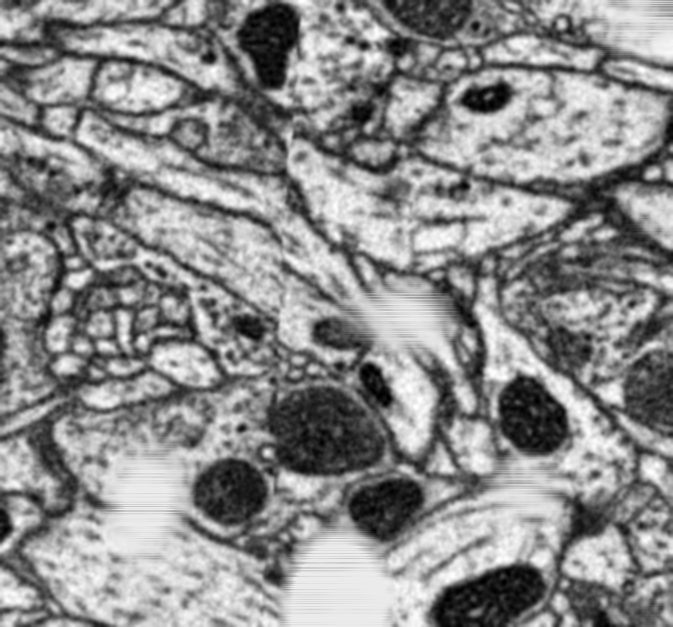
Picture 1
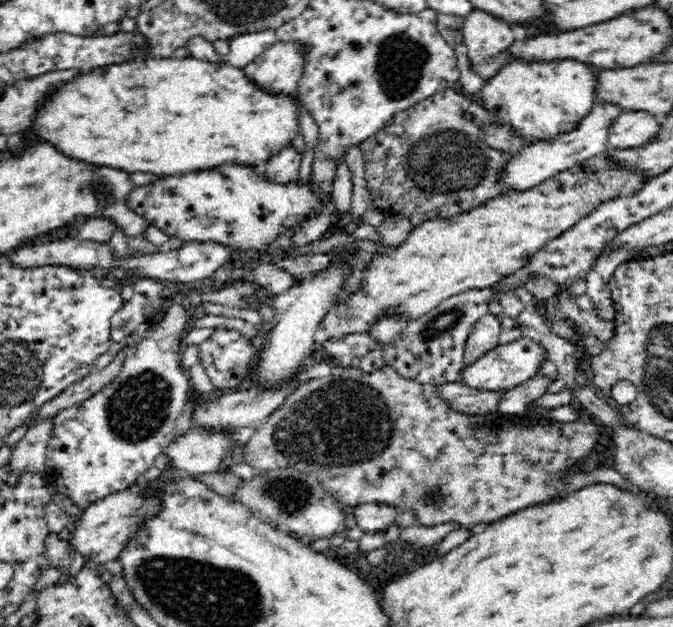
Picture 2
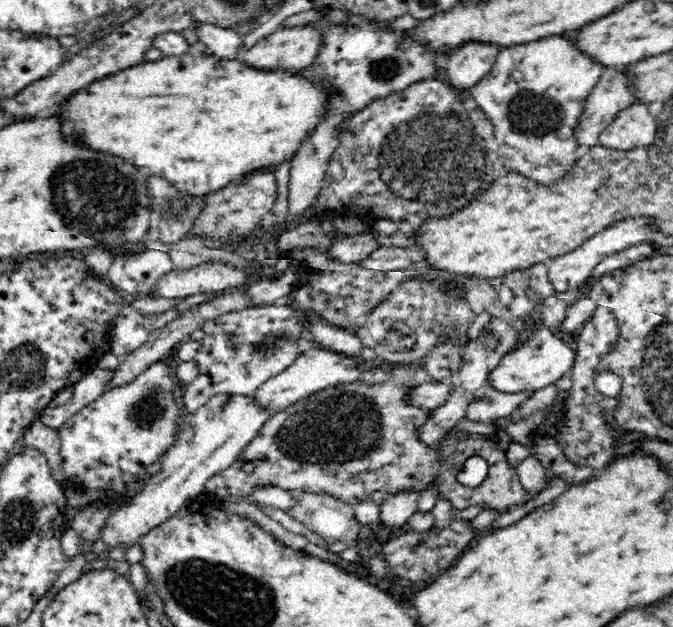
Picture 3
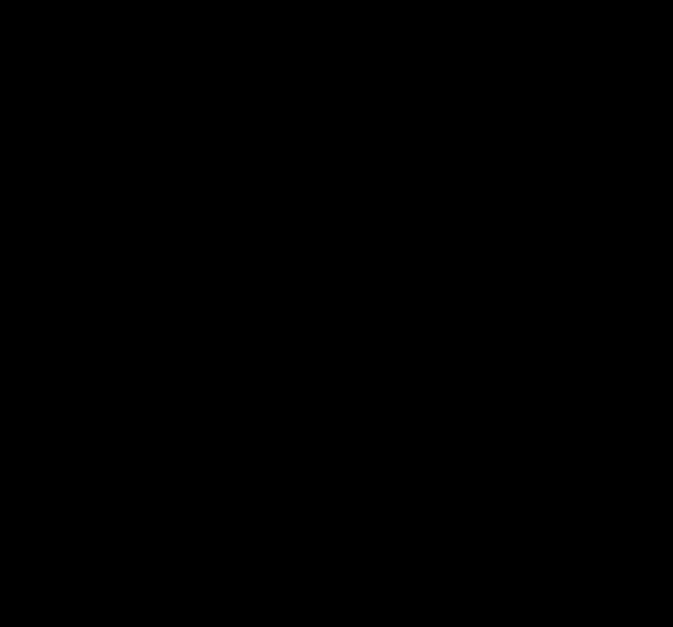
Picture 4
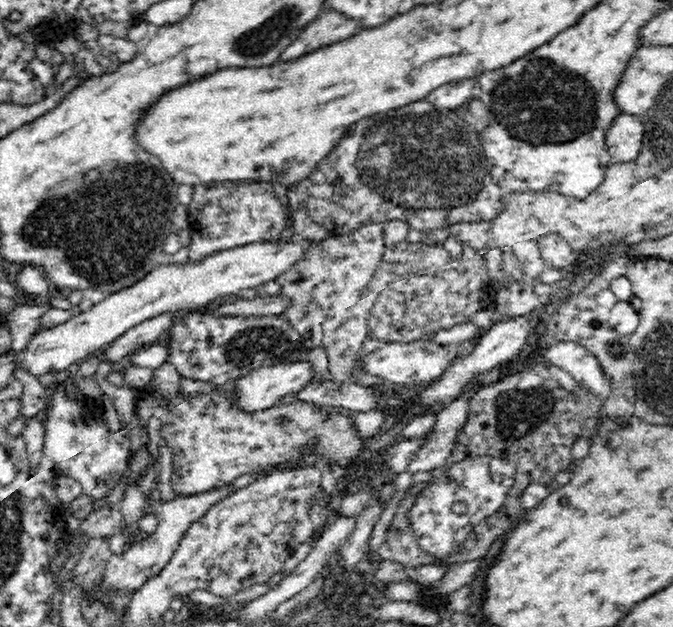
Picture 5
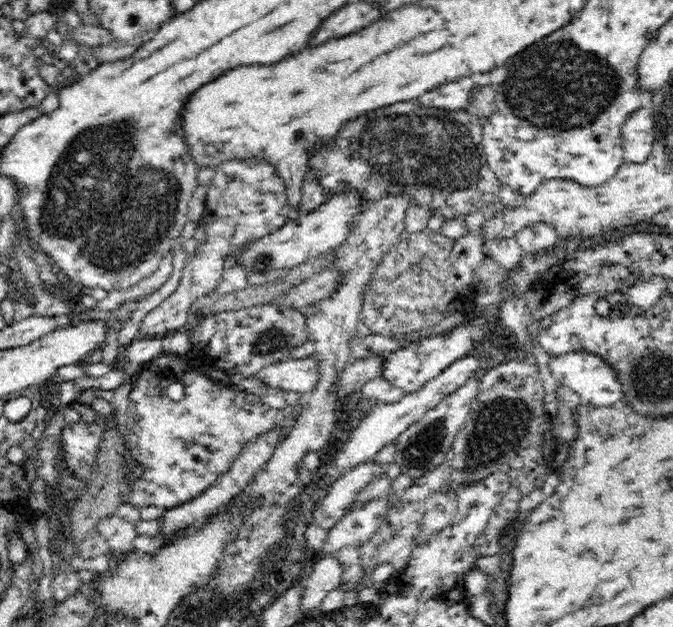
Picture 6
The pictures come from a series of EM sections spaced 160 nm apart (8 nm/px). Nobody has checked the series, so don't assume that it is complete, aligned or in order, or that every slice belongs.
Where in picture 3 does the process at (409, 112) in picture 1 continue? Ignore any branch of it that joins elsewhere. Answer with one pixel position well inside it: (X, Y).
(289, 49)

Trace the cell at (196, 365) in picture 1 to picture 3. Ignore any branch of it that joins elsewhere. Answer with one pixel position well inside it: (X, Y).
(545, 358)

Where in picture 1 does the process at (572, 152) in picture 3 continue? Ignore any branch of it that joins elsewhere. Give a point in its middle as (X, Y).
(122, 87)

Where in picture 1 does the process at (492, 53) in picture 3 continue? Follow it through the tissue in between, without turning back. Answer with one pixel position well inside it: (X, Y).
(191, 13)

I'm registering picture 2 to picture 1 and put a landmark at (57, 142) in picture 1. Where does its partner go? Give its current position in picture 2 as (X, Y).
(616, 151)

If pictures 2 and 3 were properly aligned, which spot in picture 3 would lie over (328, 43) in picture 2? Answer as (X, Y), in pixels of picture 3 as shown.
(317, 41)

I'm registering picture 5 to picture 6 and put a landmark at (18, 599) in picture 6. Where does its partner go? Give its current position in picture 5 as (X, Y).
(29, 594)

